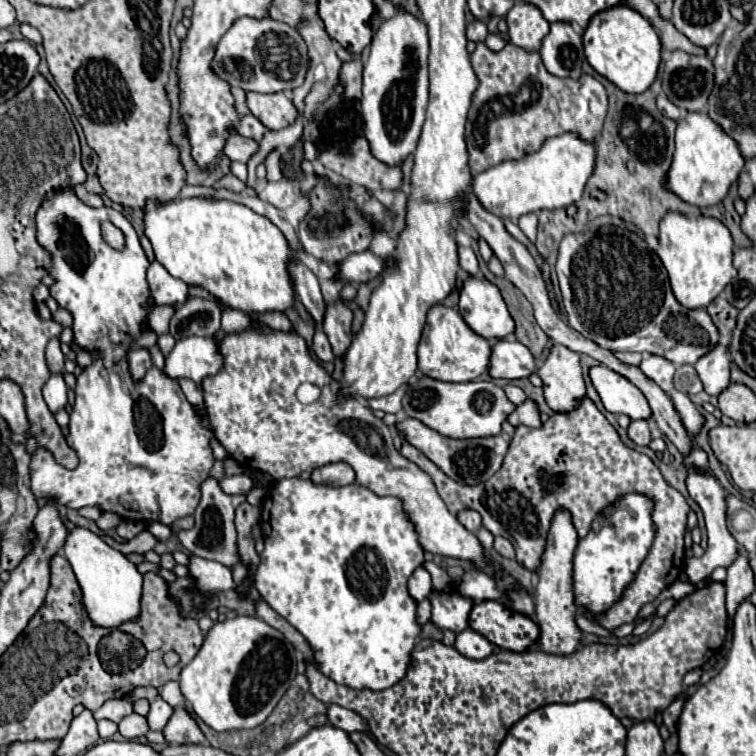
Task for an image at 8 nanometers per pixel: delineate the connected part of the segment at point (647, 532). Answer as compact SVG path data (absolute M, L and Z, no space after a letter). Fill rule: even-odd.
M630 492L608 506L608 514L600 518L600 528L590 530L578 540L574 552L572 568L572 592L576 608L592 622L596 616L608 612L616 602L620 602L624 590L634 582L638 568L646 560L654 538L656 526L652 522L654 500L646 494Z

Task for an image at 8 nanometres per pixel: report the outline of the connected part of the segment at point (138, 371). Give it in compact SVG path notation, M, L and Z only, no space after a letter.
M134 348L128 352L128 366L130 366L130 376L134 382L140 382L144 378L144 374L150 370L152 362L150 362L150 354L148 350L142 348Z

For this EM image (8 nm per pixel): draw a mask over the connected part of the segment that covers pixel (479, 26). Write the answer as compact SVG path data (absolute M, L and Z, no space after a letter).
M474 20L474 22L466 28L466 36L468 36L468 40L472 40L472 42L484 42L486 36L488 36L486 24L480 22L480 20Z

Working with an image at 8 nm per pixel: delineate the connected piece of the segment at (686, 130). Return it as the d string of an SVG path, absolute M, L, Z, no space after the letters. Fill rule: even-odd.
M688 112L676 128L674 164L670 166L670 176L666 184L670 184L670 190L682 196L682 200L694 206L714 206L726 198L730 184L738 180L744 162L746 160L740 152L738 142L730 138L718 122L714 122L704 112Z

